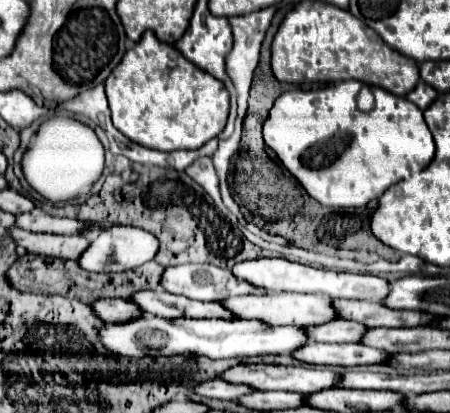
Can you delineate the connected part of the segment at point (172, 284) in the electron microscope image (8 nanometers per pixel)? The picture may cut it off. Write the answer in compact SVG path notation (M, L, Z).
M214 264L170 266L162 274L162 288L170 294L202 302L220 302L234 296L268 292L264 288L254 288L254 284L246 284L246 280L234 280L230 270Z

